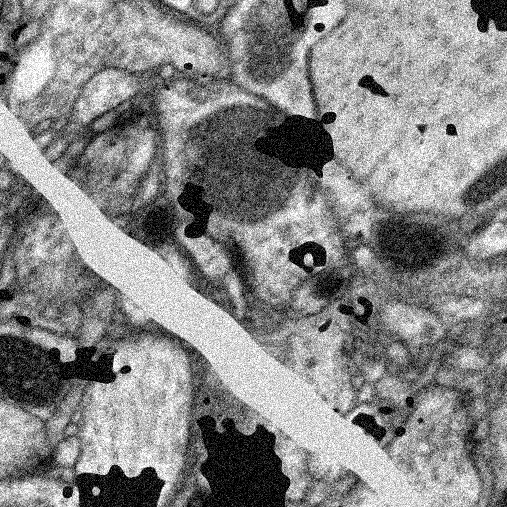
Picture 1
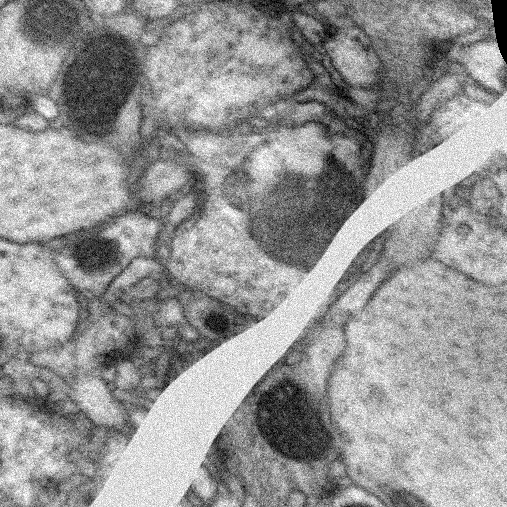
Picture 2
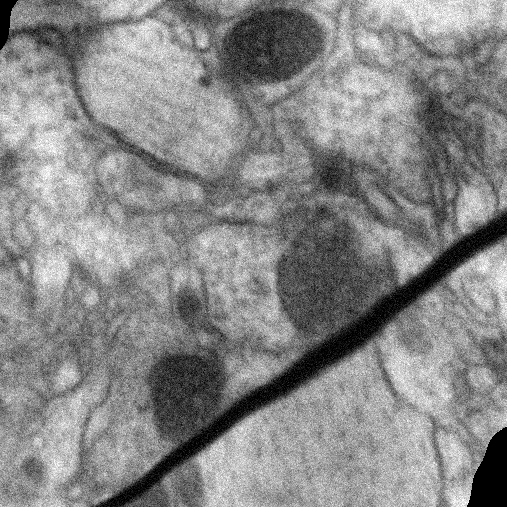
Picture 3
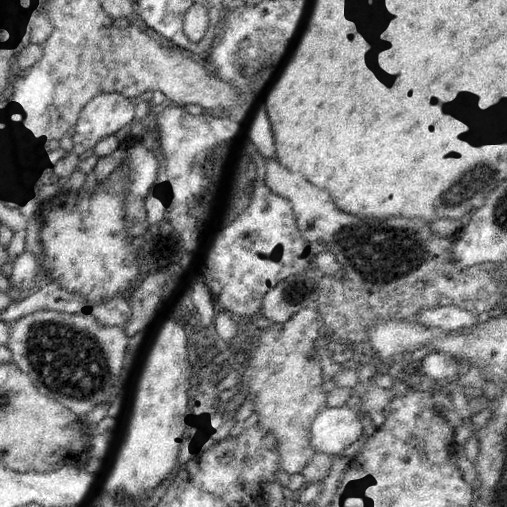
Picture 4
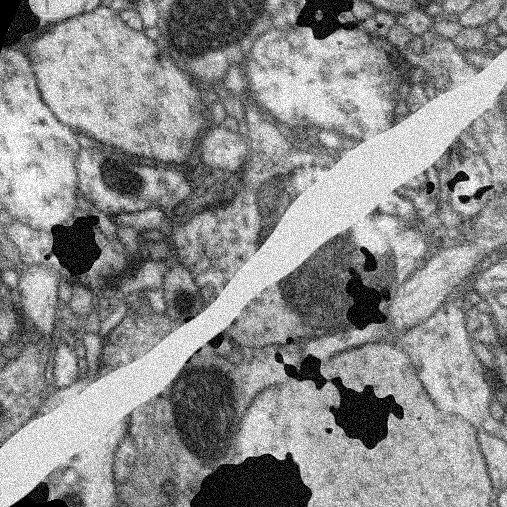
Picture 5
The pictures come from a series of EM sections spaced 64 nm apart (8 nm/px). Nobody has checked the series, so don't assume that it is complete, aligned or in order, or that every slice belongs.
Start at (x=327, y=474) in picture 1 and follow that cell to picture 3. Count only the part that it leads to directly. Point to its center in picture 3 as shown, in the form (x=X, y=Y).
(x=51, y=274)

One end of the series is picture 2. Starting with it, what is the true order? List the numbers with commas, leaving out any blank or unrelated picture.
2, 5, 3, 4, 1

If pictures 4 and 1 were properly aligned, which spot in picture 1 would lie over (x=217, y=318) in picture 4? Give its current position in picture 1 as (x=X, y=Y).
(x=251, y=311)

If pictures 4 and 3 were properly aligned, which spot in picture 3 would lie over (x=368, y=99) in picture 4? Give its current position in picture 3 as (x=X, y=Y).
(x=301, y=420)

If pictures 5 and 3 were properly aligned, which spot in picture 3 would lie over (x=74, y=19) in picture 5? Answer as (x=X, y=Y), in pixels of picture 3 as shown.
(x=119, y=21)

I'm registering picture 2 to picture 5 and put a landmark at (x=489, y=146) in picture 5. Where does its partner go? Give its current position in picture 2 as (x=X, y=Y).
(x=350, y=10)

